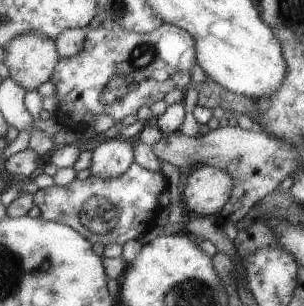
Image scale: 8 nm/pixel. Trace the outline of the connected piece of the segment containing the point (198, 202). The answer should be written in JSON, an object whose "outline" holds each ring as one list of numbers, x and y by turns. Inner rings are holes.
{"outline":[[202,165,186,177,179,199,188,216,213,215,227,203,232,193,232,185,232,177,225,170]]}

